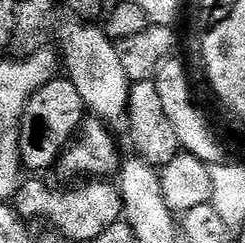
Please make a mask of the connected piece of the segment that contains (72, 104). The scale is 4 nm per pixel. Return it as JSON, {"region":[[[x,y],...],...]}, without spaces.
{"region":[[[67,78],[46,82],[32,95],[20,119],[20,163],[25,169],[48,168],[55,165],[74,137],[81,131],[86,120],[86,109],[78,86]]]}

